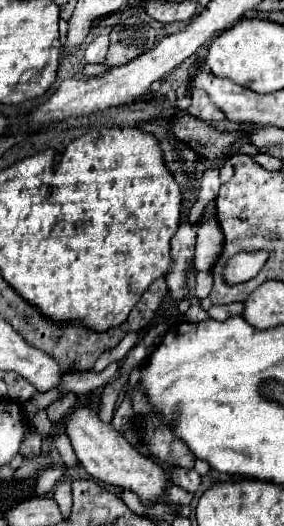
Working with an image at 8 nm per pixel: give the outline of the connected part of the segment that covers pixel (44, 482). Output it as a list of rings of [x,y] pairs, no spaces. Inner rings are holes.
[[[62,466],[46,470],[39,474],[36,482],[36,492],[34,497],[39,497],[42,494],[49,492],[62,478],[66,471],[67,467]]]

